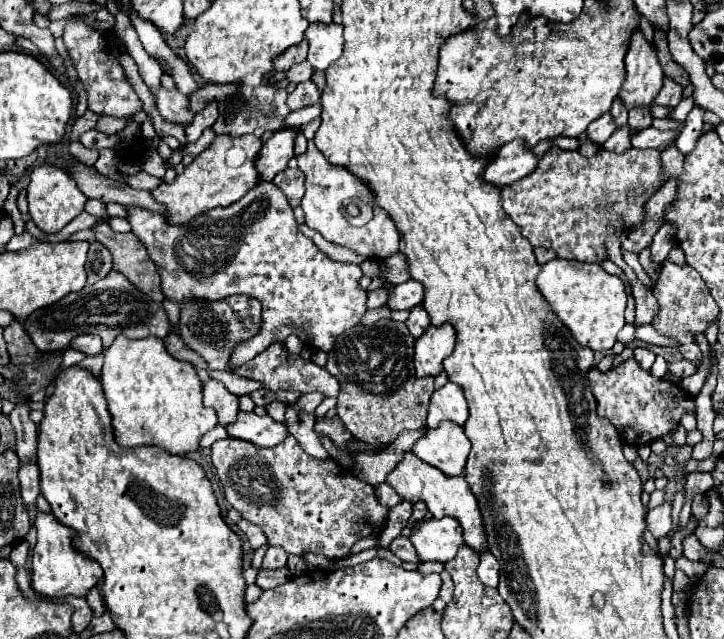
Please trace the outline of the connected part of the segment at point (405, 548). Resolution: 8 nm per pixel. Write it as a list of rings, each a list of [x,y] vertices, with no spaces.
[[[398,536],[392,544],[390,544],[390,550],[402,560],[402,562],[412,562],[412,564],[420,564],[422,560],[418,558],[416,550],[414,550],[414,544],[410,542],[410,538],[406,536]]]

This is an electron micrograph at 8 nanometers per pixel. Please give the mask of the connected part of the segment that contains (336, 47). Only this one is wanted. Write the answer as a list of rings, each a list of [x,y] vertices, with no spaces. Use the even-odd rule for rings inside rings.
[[[310,24],[306,30],[306,38],[310,42],[308,62],[314,66],[314,70],[326,70],[342,56],[344,38],[340,24]]]

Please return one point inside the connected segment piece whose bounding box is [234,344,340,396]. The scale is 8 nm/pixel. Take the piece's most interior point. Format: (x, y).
(273, 368)

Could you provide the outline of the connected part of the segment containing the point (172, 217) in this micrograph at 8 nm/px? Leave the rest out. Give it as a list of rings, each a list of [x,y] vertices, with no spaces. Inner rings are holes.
[[[252,134],[240,138],[216,136],[212,144],[184,168],[182,174],[176,174],[172,182],[162,180],[160,186],[152,190],[154,200],[166,206],[166,220],[170,224],[186,224],[206,210],[238,202],[238,198],[242,198],[250,188],[254,188],[254,184],[258,184],[254,160],[260,148],[262,140]]]

